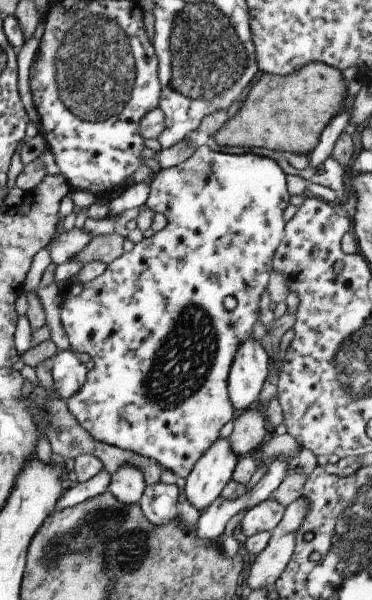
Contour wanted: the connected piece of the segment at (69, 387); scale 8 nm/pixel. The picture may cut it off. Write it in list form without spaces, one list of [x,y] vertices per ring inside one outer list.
[[[72,350],[59,351],[52,360],[55,388],[65,401],[80,392],[89,374],[88,368],[80,362],[75,353]]]

